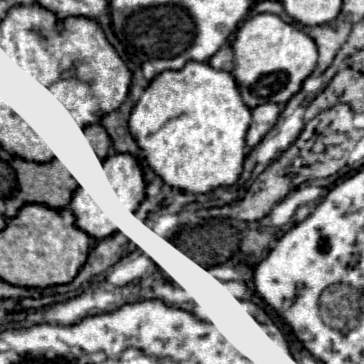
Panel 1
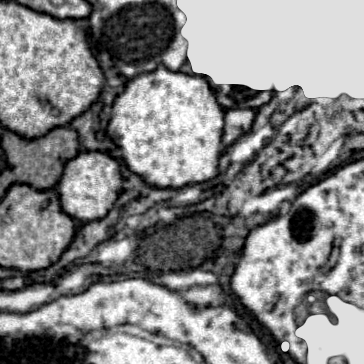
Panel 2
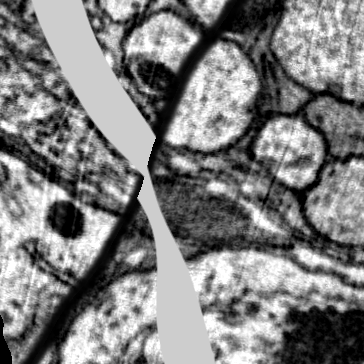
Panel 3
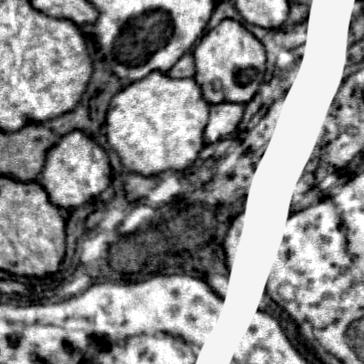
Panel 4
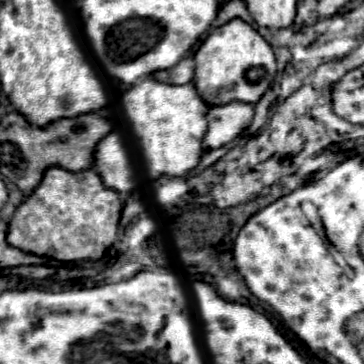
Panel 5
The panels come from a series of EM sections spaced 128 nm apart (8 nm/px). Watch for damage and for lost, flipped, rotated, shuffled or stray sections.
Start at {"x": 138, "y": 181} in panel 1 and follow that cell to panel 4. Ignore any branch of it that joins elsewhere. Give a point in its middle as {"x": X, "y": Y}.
{"x": 76, "y": 169}

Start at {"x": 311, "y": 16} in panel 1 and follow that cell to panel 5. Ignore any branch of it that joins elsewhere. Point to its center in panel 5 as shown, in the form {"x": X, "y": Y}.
{"x": 271, "y": 0}

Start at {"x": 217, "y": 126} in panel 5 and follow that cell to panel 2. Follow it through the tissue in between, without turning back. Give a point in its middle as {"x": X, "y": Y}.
{"x": 238, "y": 121}

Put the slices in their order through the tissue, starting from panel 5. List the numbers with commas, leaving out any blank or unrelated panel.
5, 4, 3, 2, 1

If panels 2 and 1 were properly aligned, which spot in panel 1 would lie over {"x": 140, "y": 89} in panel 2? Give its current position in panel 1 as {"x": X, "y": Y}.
{"x": 164, "y": 84}

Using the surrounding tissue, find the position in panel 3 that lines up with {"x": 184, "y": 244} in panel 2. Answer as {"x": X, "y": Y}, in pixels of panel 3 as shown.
{"x": 182, "y": 219}

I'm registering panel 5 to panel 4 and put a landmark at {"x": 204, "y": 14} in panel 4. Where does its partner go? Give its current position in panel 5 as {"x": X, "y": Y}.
{"x": 213, "y": 16}

